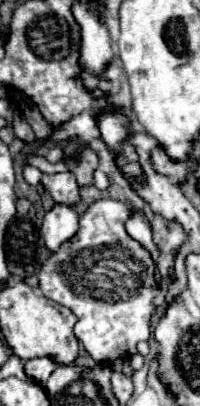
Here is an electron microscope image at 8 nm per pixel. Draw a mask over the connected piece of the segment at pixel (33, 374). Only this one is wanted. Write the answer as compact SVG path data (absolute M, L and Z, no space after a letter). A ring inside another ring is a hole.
M32 358L26 360L24 364L24 372L28 378L32 378L38 384L44 384L44 380L48 380L48 376L56 370L56 362L52 362L50 358Z

